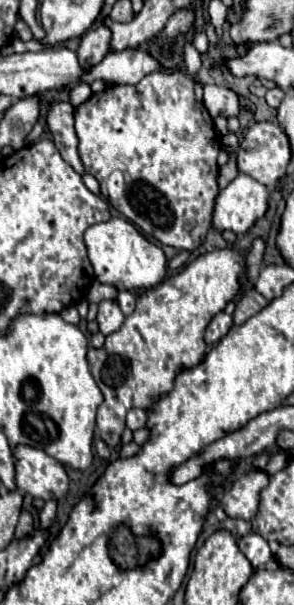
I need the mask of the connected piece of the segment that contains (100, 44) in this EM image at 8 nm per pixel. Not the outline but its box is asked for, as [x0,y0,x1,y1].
[77,25,111,71]

